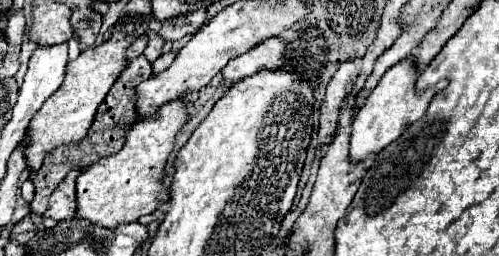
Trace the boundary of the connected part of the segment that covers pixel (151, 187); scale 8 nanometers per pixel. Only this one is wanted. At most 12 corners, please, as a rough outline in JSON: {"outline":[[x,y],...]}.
{"outline":[[184,100],[130,130],[126,146],[82,170],[78,218],[104,228],[170,200],[164,168]]}

